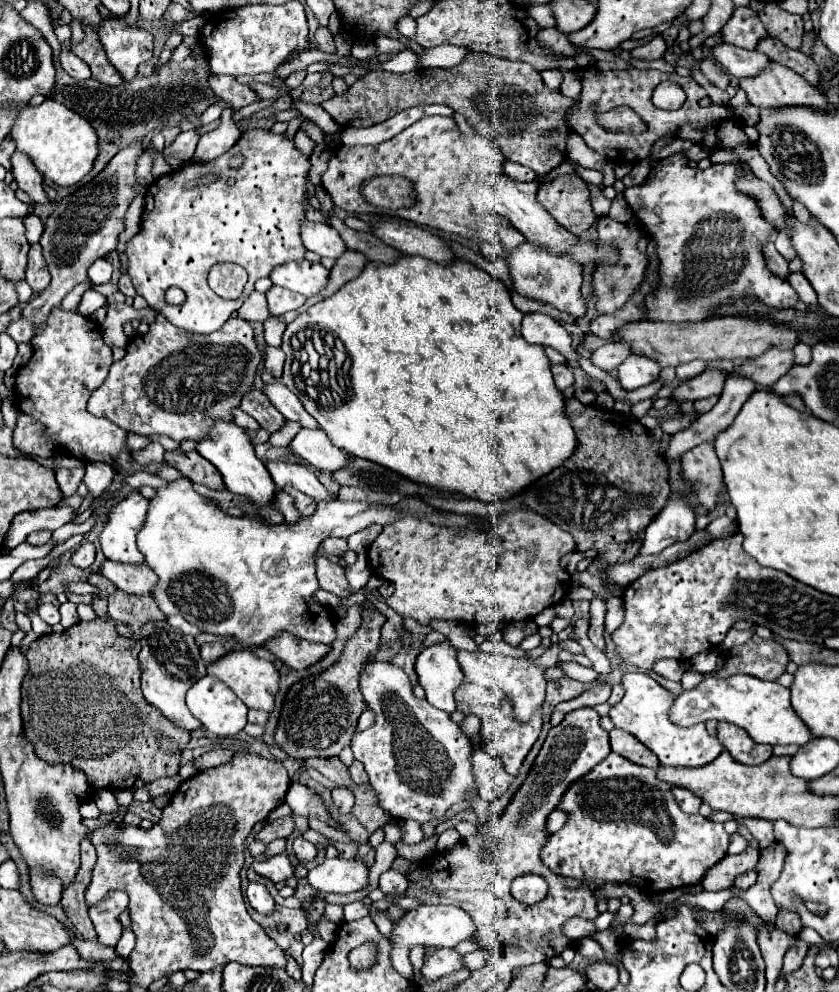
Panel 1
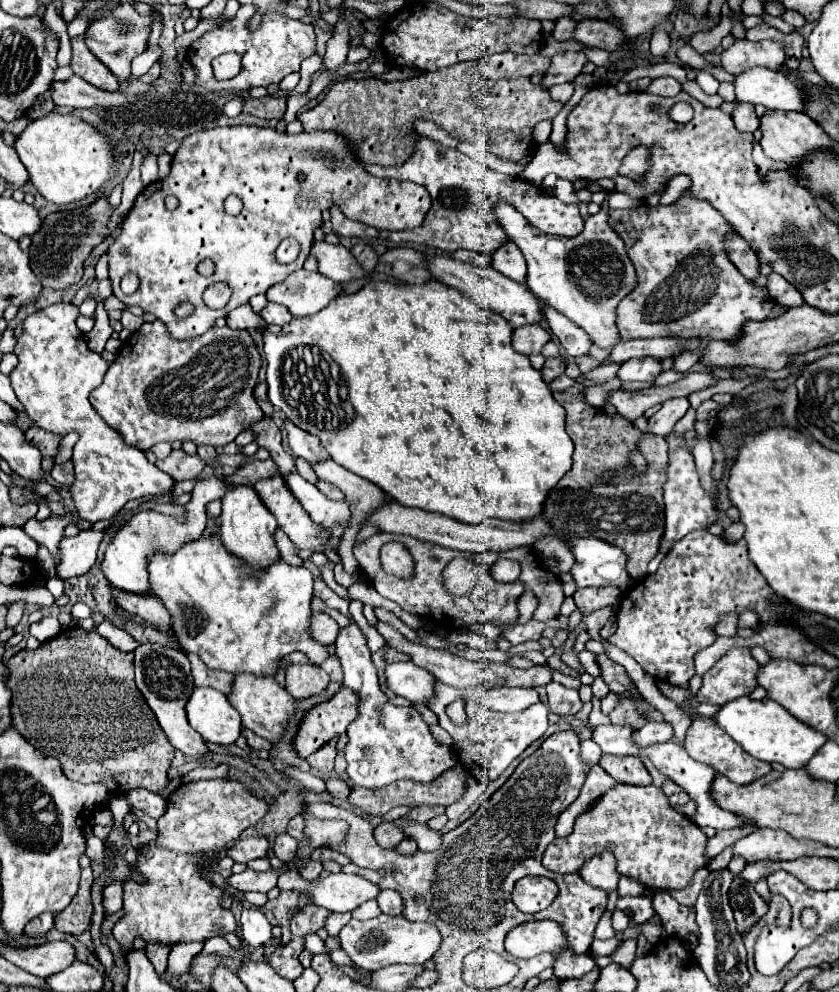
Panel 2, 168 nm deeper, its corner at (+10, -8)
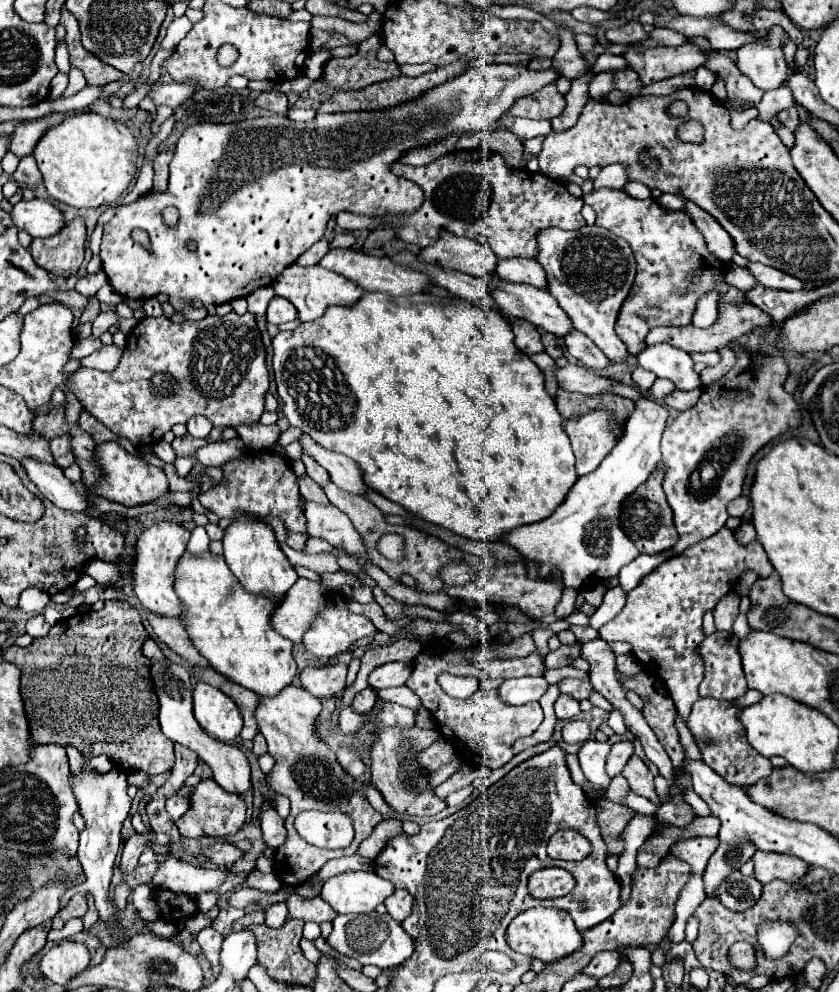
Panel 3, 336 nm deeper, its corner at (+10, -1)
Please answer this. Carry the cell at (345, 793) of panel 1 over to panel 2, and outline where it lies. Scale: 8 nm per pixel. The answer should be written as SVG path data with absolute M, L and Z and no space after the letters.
M329 776L327 778L327 792L333 796L335 802L345 802L347 796L349 796L349 792L351 792L351 788L349 788L349 784L343 778Z

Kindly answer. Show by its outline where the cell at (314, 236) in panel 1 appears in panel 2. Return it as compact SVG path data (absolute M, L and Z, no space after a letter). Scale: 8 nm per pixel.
M319 242L319 244L313 244L311 254L315 254L315 258L319 262L319 272L335 282L347 284L347 282L371 276L371 272L365 272L357 264L355 256L341 244L333 246L327 242Z

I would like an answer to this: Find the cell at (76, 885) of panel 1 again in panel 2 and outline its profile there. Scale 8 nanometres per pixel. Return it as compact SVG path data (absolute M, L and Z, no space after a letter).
M87 856L81 858L81 882L79 882L79 892L73 898L73 904L65 908L59 916L55 916L55 928L59 932L67 934L81 934L91 922L93 914L93 902L91 902L91 884L93 884L93 872Z

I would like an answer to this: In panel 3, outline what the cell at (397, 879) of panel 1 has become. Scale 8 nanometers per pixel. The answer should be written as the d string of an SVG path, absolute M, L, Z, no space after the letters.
M395 889L395 893L385 899L387 913L395 921L403 921L405 917L409 917L411 915L411 905L413 905L413 897L405 889Z

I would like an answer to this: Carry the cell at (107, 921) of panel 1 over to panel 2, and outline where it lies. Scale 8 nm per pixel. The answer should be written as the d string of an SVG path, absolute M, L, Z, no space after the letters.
M115 880L113 884L109 884L105 890L103 890L103 908L105 908L105 914L113 914L117 910L121 910L121 904L123 904L123 884L121 880Z

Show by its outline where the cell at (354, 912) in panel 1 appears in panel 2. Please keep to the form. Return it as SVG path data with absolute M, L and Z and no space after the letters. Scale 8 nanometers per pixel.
M377 916L373 920L349 920L343 930L339 932L341 948L347 952L347 956L363 970L379 970L391 964L423 964L427 962L441 944L441 934L433 924L421 924L421 922L409 922L403 916Z

